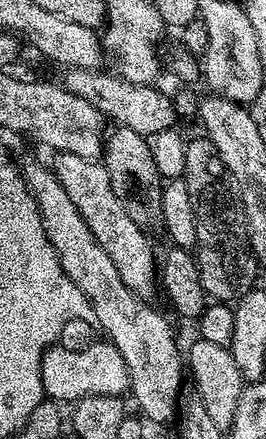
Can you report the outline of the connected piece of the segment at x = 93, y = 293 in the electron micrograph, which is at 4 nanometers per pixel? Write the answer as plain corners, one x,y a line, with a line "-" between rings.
29,162
23,166
23,177
37,200
43,232
55,248
63,272
71,284
87,296
96,325
105,329
104,337
119,348
119,356
123,356
123,362
127,364
129,390
142,410
140,413
150,423
172,423
179,414
179,403
183,397
181,381
184,378
186,381
187,366
183,361
182,347
180,350
173,339
170,324
159,311
149,307
148,301
131,292
123,280
119,280
119,272
115,264
111,264
111,256
99,248
95,236
91,236
91,228
87,228
83,216
79,216
79,208
71,204
71,196
63,192
63,184
59,184
52,169
48,165

